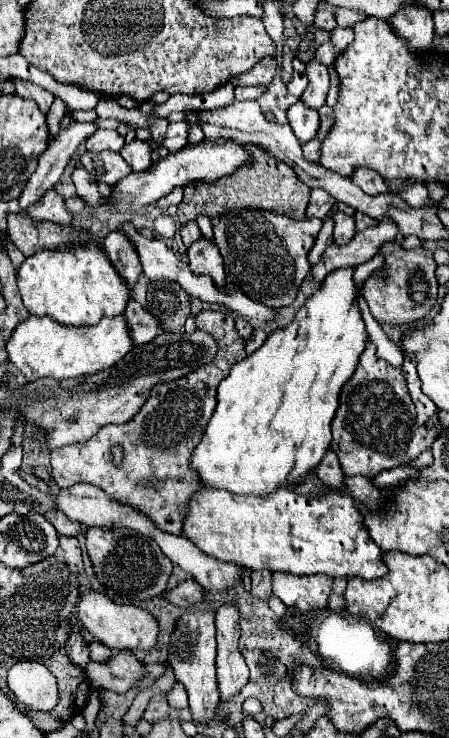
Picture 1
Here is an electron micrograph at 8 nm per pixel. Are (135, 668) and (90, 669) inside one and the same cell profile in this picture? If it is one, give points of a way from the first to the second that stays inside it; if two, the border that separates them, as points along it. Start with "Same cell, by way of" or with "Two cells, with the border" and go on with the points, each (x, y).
Same cell, by way of (121, 684)

